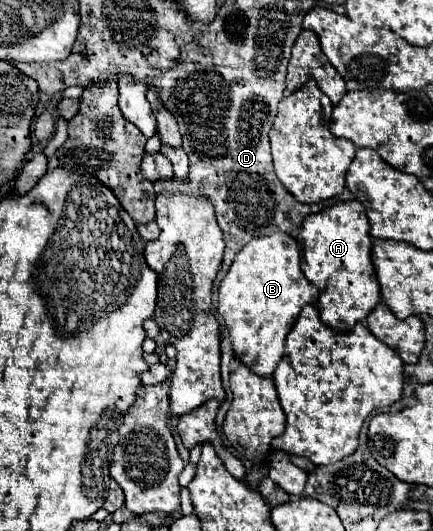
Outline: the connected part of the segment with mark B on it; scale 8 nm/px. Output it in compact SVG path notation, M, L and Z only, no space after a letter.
M272 233L240 249L218 289L218 313L228 327L234 357L260 377L270 377L284 357L284 339L304 305L318 299L318 289L302 275L296 239Z

